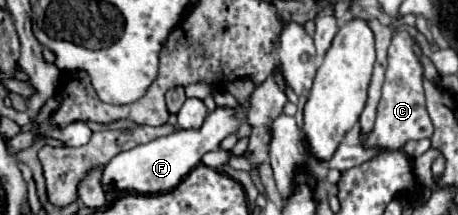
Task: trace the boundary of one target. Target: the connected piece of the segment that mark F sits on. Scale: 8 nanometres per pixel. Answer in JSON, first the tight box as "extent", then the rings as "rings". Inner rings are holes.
{"extent":[101,105,245,195],"rings":[[[237,105],[237,107],[215,107],[215,111],[207,113],[205,123],[197,129],[197,131],[173,131],[171,135],[159,137],[151,143],[145,145],[137,145],[125,153],[119,153],[117,157],[113,157],[105,171],[103,171],[103,179],[101,185],[105,191],[115,189],[115,191],[123,191],[123,193],[143,193],[143,195],[153,195],[153,193],[165,193],[171,191],[173,187],[179,185],[179,181],[199,165],[201,157],[207,151],[213,151],[219,147],[219,143],[237,133],[239,125],[245,119],[245,105]]]}

